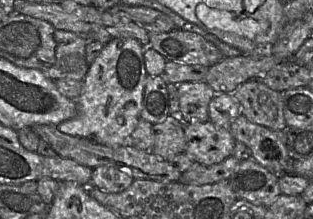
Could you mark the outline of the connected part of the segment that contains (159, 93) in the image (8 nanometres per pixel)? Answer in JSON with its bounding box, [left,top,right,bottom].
[140,76,169,125]

